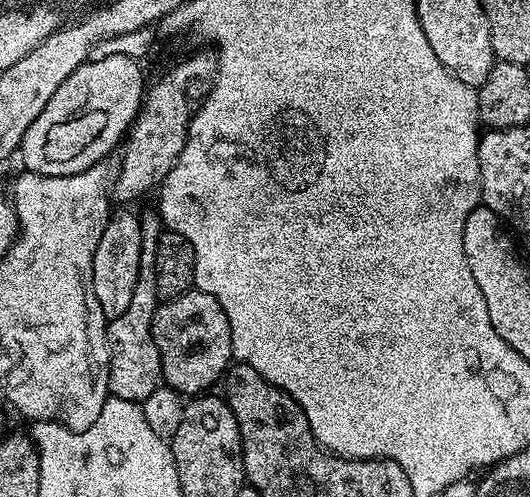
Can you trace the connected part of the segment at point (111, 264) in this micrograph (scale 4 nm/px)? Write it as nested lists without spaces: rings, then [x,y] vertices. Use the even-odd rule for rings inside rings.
[[[123,208],[120,214],[112,213],[107,219],[105,228],[101,232],[101,240],[97,240],[97,252],[93,252],[93,292],[97,292],[97,304],[101,304],[101,312],[104,318],[110,320],[121,316],[121,312],[125,312],[125,308],[129,308],[129,300],[133,296],[133,288],[137,288],[137,280],[139,279],[139,269],[141,268],[141,248],[143,247],[143,241],[141,240],[141,224],[139,223],[139,214],[133,212],[130,214],[130,209]]]

